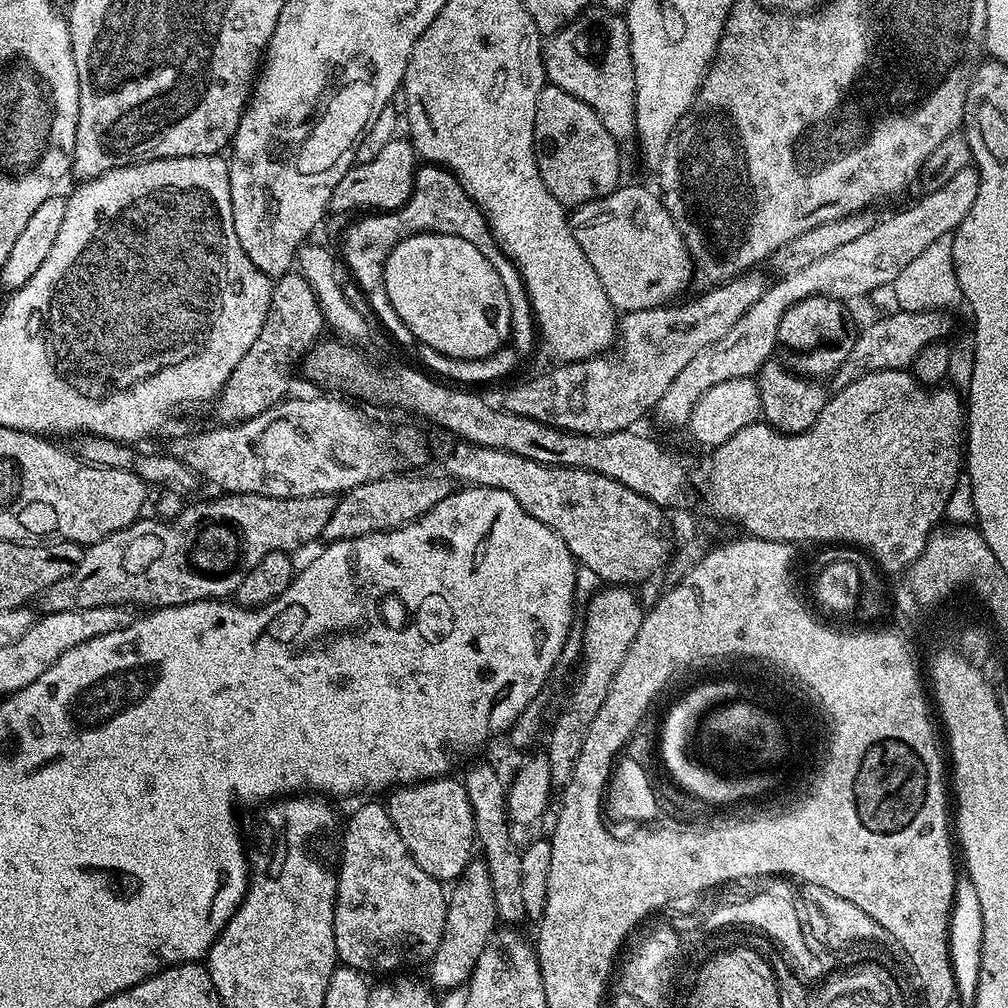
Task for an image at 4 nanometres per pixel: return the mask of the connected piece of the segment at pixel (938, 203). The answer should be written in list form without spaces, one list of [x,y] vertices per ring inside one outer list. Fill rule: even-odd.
[[[969,166],[966,170],[960,171],[959,174],[954,174],[954,178],[950,178],[950,182],[946,182],[946,186],[933,192],[924,192],[921,195],[921,200],[914,201],[909,208],[904,208],[901,212],[892,212],[885,220],[884,217],[877,219],[876,224],[870,226],[870,230],[866,230],[866,234],[862,234],[862,238],[854,238],[854,242],[844,244],[831,254],[825,254],[824,257],[818,258],[818,262],[810,262],[810,266],[805,266],[803,270],[797,270],[795,274],[780,276],[777,279],[777,284],[776,281],[769,283],[768,289],[746,310],[746,314],[742,314],[742,318],[738,318],[738,322],[734,322],[734,327],[723,338],[718,338],[718,342],[710,342],[710,346],[706,346],[706,350],[698,350],[698,354],[694,354],[694,358],[690,358],[689,364],[678,373],[678,378],[674,378],[674,382],[670,382],[670,386],[666,386],[666,394],[662,394],[662,398],[657,402],[654,416],[665,420],[668,424],[687,425],[694,406],[698,406],[698,398],[702,398],[702,394],[706,394],[706,390],[710,390],[710,386],[718,386],[718,382],[726,382],[730,378],[755,377],[759,373],[760,367],[773,359],[772,351],[777,351],[778,348],[776,342],[778,322],[782,322],[782,314],[786,314],[786,310],[790,310],[790,306],[794,306],[794,302],[800,302],[802,298],[810,296],[829,296],[831,300],[849,302],[848,300],[854,299],[855,296],[864,296],[867,292],[874,291],[875,288],[886,287],[887,289],[892,286],[902,270],[914,258],[917,258],[926,246],[931,245],[942,234],[955,233],[956,227],[964,221],[966,214],[970,214],[970,206],[974,206],[974,198],[978,198],[979,185],[979,172],[976,171],[975,167]]]

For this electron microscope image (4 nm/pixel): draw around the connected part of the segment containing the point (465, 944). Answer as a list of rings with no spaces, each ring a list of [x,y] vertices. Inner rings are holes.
[[[473,859],[468,869],[455,881],[453,890],[448,896],[446,922],[442,930],[442,942],[433,954],[426,971],[432,975],[430,984],[433,989],[460,990],[467,985],[472,971],[498,928],[496,907],[494,906],[494,886],[490,884],[490,870],[483,859]]]

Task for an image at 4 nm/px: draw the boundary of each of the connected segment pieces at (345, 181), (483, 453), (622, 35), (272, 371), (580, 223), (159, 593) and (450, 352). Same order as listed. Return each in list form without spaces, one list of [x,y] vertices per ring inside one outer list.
[[[393,138],[390,142],[386,142],[386,146],[382,146],[382,150],[378,150],[378,154],[374,154],[374,158],[353,163],[352,167],[348,169],[347,174],[342,178],[342,182],[338,182],[334,186],[334,194],[332,195],[330,205],[333,213],[335,211],[352,212],[355,208],[364,208],[360,210],[391,210],[401,208],[412,197],[412,186],[416,183],[418,153],[413,148],[411,139],[400,139]]]
[[[464,441],[456,444],[444,462],[447,475],[472,486],[506,490],[531,517],[558,533],[577,563],[594,571],[603,583],[638,584],[667,563],[672,544],[665,513],[637,491],[596,471],[554,467]]]
[[[589,6],[569,20],[566,27],[560,29],[559,32],[551,33],[549,42],[543,49],[544,54],[544,74],[547,83],[554,88],[561,88],[566,90],[566,94],[574,94],[574,98],[578,98],[582,102],[586,102],[586,106],[590,106],[594,110],[594,114],[598,114],[598,118],[602,118],[602,126],[606,126],[606,130],[610,130],[610,134],[618,142],[625,142],[624,140],[632,140],[636,135],[636,83],[634,82],[634,62],[632,61],[632,51],[630,50],[630,30],[628,29],[628,21],[619,12],[611,12],[599,6]]]
[[[296,270],[287,272],[285,276],[279,277],[272,285],[272,297],[270,306],[266,310],[266,322],[262,322],[262,330],[258,330],[258,338],[254,338],[254,346],[242,354],[242,362],[234,366],[230,378],[224,383],[224,389],[220,395],[215,397],[216,416],[221,425],[231,426],[241,424],[243,420],[254,418],[266,410],[270,410],[275,404],[289,395],[288,387],[292,384],[292,363],[303,361],[308,355],[308,349],[321,339],[326,325],[323,318],[323,312],[319,308],[318,298],[311,289],[310,284]]]
[[[625,183],[597,200],[579,204],[571,209],[570,223],[572,233],[582,246],[582,254],[594,266],[594,274],[598,274],[598,282],[602,282],[602,290],[606,290],[606,298],[610,298],[617,313],[633,312],[658,308],[675,301],[679,292],[688,288],[694,273],[694,261],[688,253],[682,234],[678,234],[678,226],[674,226],[674,218],[666,210],[664,201],[655,191],[639,188],[636,184]]]
[[[216,494],[213,500],[200,500],[197,504],[189,503],[178,514],[176,520],[161,520],[159,518],[141,518],[130,525],[129,528],[123,528],[117,532],[111,532],[106,538],[102,538],[96,544],[89,544],[84,548],[84,557],[80,567],[74,570],[74,574],[66,574],[59,582],[54,582],[47,592],[39,597],[38,604],[44,607],[45,613],[61,612],[62,610],[82,610],[83,608],[93,608],[94,606],[110,606],[111,604],[127,604],[137,606],[136,604],[149,604],[149,609],[168,608],[172,604],[189,604],[199,600],[222,600],[231,597],[242,586],[242,578],[266,558],[266,554],[271,552],[295,553],[295,548],[300,548],[303,544],[308,544],[311,540],[320,540],[326,530],[326,522],[330,522],[330,514],[334,514],[336,505],[336,496],[299,496],[298,498],[270,498],[269,496],[259,496],[258,494]]]
[[[419,232],[399,240],[384,263],[384,281],[386,298],[390,298],[394,314],[406,322],[406,330],[414,334],[417,344],[430,346],[455,360],[487,360],[495,357],[503,349],[500,348],[503,344],[509,343],[512,323],[506,286],[502,286],[498,270],[486,262],[486,254],[471,242],[466,242],[466,238],[458,238],[448,232]]]

